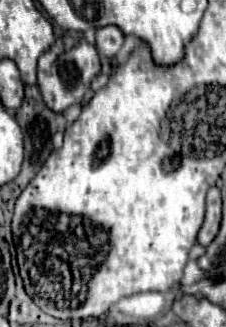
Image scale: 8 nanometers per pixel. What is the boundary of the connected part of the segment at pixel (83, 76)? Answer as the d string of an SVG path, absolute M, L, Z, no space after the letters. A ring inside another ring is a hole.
M59 41L51 49L47 49L39 59L37 85L43 95L45 105L55 113L63 113L67 107L81 103L85 99L85 93L91 87L93 77L99 73L99 69L101 69L101 63L99 63L97 49L93 45L89 45L85 41L75 41L75 45L71 49L65 49L63 43Z

